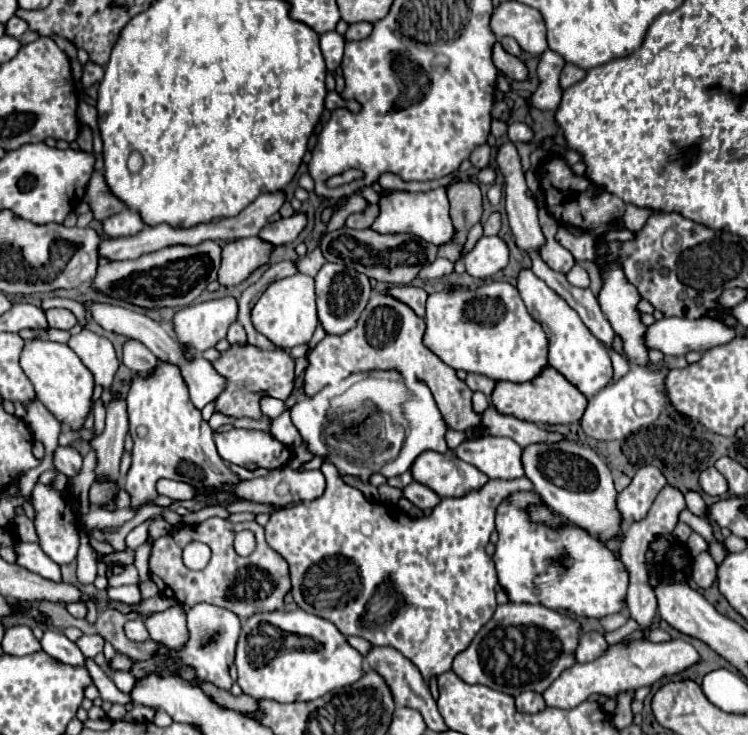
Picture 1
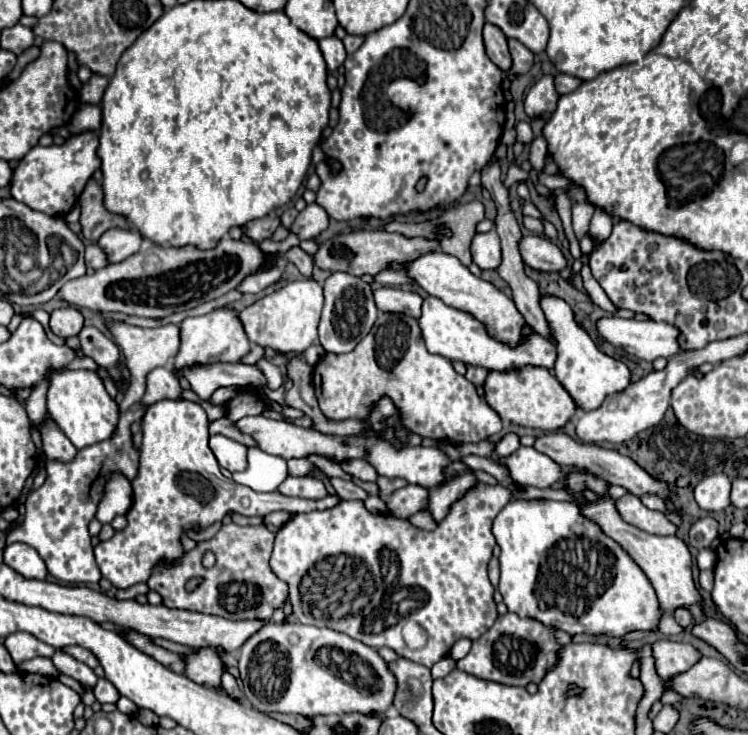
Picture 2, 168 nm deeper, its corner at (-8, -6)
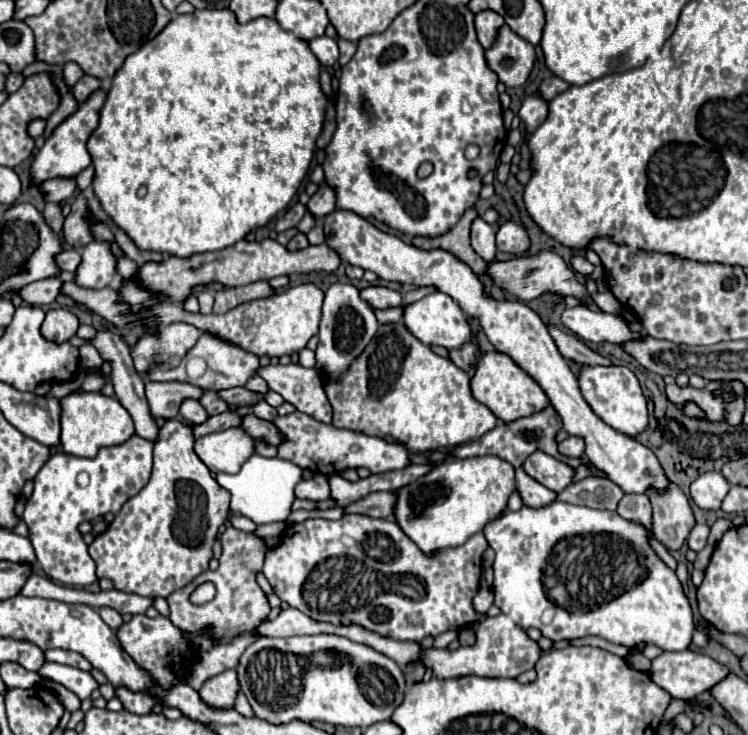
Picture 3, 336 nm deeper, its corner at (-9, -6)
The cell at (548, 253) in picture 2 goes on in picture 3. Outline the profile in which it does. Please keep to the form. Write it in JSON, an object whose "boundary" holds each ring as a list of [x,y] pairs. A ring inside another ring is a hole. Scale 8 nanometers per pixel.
{"boundary":[[[507,220],[505,224],[501,224],[497,228],[497,236],[495,236],[495,242],[497,242],[497,250],[499,252],[509,252],[509,254],[517,254],[521,256],[523,252],[529,250],[529,236],[527,232],[523,230],[523,226]]]}

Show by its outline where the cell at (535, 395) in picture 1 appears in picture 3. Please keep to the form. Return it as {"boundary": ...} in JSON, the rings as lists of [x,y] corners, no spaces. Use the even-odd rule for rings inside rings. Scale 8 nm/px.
{"boundary":[[[497,350],[479,356],[475,364],[475,374],[471,376],[469,384],[473,398],[485,404],[503,422],[513,422],[517,418],[535,414],[547,406],[547,396],[541,390],[541,386],[525,370],[521,370],[507,354],[501,354]]]}

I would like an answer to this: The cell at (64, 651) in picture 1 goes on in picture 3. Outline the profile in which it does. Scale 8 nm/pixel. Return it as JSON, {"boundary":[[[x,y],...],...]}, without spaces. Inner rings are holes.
{"boundary":[[[47,662],[41,666],[39,674],[47,680],[59,682],[65,688],[69,688],[73,694],[79,696],[79,700],[85,700],[91,696],[91,692],[97,688],[97,682],[93,680],[93,676],[89,672],[83,672],[79,668],[73,666],[65,666],[65,664],[55,664],[55,662]]]}

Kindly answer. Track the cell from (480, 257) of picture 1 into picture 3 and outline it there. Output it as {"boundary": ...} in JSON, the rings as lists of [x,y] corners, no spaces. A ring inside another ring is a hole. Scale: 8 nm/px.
{"boundary":[[[477,216],[477,220],[473,220],[471,224],[471,246],[485,262],[491,262],[497,256],[495,226],[487,224],[483,218]]]}

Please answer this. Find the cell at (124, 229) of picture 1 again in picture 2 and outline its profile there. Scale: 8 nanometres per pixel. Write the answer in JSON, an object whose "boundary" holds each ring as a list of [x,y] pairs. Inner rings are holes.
{"boundary":[[[110,228],[108,232],[104,232],[100,236],[100,246],[104,248],[104,252],[108,254],[108,262],[120,262],[132,254],[136,254],[142,246],[144,238],[138,230],[130,228],[130,230],[122,230],[122,228]]]}

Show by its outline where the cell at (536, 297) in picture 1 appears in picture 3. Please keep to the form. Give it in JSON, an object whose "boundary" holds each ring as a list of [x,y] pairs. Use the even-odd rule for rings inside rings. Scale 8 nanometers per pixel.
{"boundary":[[[581,366],[579,388],[581,388],[585,402],[591,406],[591,410],[617,432],[623,432],[625,436],[633,438],[649,428],[647,400],[641,392],[639,380],[629,368],[625,366],[607,366],[607,368],[605,366]]]}

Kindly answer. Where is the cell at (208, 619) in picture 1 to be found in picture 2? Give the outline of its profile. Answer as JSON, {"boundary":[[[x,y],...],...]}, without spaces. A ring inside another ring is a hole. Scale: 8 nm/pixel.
{"boundary":[[[224,664],[224,676],[222,676],[222,688],[232,696],[232,698],[236,698],[236,700],[244,700],[244,696],[242,696],[242,692],[240,692],[240,688],[238,688],[238,684],[236,684],[236,678],[226,670],[228,666]]]}

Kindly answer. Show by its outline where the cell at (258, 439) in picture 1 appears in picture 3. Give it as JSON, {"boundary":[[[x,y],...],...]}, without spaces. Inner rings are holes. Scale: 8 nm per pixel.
{"boundary":[[[227,428],[197,438],[193,450],[211,472],[237,474],[245,460],[255,454],[255,444],[241,428]]]}

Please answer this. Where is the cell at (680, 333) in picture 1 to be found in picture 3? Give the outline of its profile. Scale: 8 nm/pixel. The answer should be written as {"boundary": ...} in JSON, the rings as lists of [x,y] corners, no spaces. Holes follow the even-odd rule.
{"boundary":[[[585,306],[565,308],[561,314],[561,322],[567,330],[571,330],[577,338],[581,338],[585,342],[623,344],[631,338],[643,336],[643,334],[631,332],[619,316],[595,312],[595,310],[589,310]]]}

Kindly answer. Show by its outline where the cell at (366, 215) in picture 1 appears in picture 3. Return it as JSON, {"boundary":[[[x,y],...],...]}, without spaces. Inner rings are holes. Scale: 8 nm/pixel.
{"boundary":[[[471,208],[461,216],[461,220],[447,234],[437,236],[437,238],[413,238],[413,246],[421,250],[443,248],[451,252],[453,256],[457,256],[461,262],[465,262],[477,276],[481,276],[487,268],[487,262],[481,260],[481,256],[477,256],[469,244],[469,228],[475,218],[477,218],[477,212]]]}

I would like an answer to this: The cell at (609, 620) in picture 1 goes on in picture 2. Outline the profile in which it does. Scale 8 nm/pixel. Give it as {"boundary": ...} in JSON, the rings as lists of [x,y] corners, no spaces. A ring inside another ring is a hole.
{"boundary":[[[663,614],[659,621],[658,631],[663,636],[669,638],[681,634],[684,628],[676,622],[672,615]]]}

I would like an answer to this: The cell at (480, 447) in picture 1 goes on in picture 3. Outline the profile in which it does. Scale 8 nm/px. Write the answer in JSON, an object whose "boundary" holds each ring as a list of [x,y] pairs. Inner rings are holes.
{"boundary":[[[535,452],[531,454],[525,464],[523,464],[525,472],[529,476],[533,476],[535,480],[539,480],[541,484],[545,484],[547,488],[555,490],[555,492],[561,492],[565,490],[571,482],[573,482],[573,476],[575,476],[575,468],[545,454],[545,452]]]}

